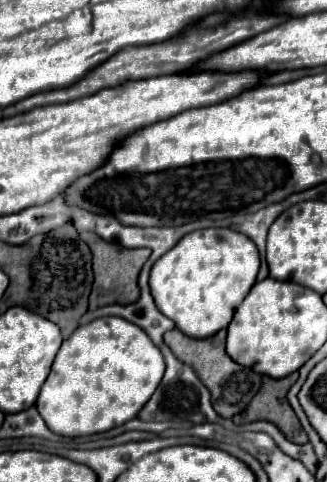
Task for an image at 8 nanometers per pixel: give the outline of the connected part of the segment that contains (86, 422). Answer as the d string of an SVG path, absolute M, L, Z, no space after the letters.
M99 317L87 325L77 327L75 333L63 341L51 365L51 373L41 387L37 409L47 427L57 435L81 437L103 433L137 417L145 401L149 401L149 397L153 395L153 389L157 389L157 385L161 383L161 373L165 373L161 351L157 349L157 345L153 345L153 341L149 341L143 329L121 317Z

